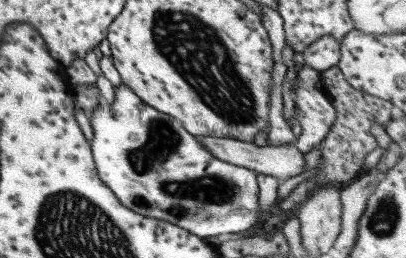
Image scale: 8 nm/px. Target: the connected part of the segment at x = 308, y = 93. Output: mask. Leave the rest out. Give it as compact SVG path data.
M303 65L296 72L297 85L293 92L294 114L301 126L300 135L293 144L300 153L308 153L316 144L322 142L335 117L333 107L317 87L319 72Z

